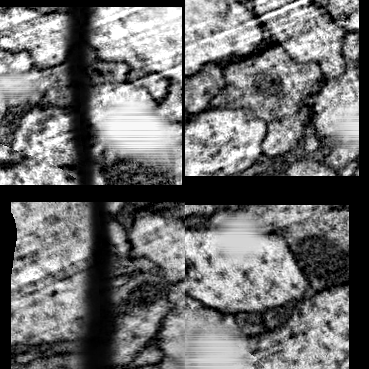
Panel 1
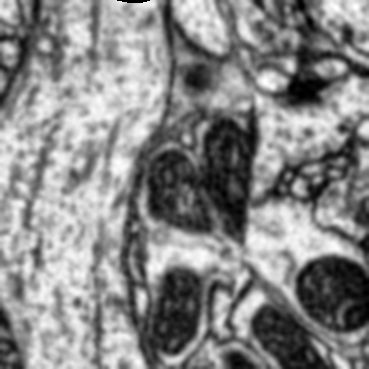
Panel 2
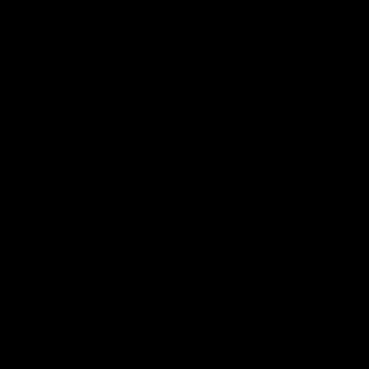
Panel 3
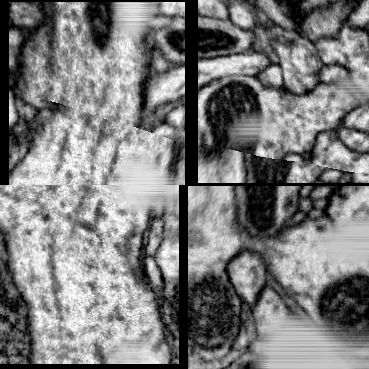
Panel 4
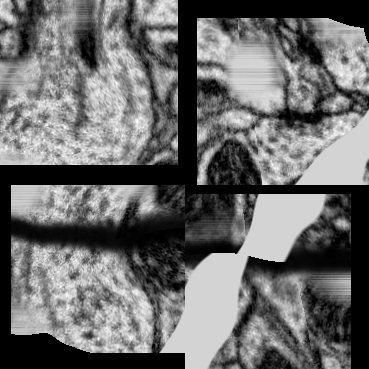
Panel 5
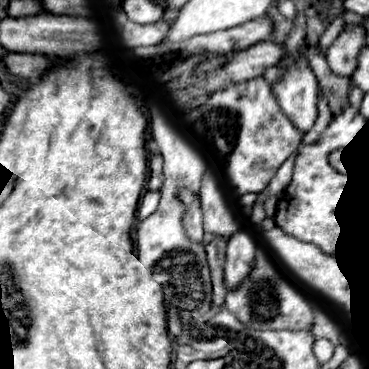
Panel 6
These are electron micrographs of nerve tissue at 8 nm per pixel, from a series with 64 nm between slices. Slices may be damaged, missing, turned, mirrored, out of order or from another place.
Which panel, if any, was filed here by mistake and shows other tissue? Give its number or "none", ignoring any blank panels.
1

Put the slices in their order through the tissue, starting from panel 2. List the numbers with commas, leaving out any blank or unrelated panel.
2, 5, 4, 6

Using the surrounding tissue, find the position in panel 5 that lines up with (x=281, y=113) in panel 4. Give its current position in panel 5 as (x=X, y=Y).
(x=278, y=137)

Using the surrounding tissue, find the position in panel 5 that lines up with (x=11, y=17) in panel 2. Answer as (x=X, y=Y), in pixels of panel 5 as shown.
(x=0, y=8)

